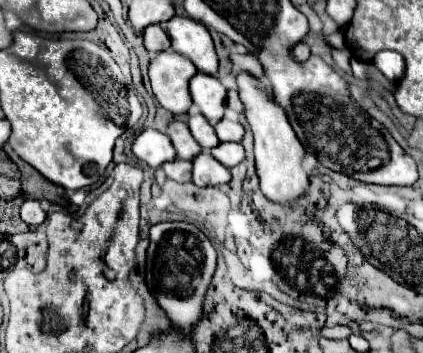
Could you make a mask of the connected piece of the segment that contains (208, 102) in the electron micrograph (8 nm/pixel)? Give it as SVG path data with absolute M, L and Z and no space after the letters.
M198 71L190 79L190 95L194 103L200 107L200 113L212 125L216 125L222 119L226 105L226 87L218 81L218 77Z

